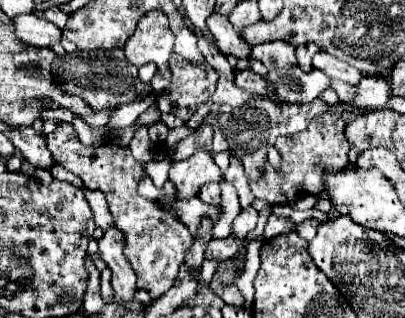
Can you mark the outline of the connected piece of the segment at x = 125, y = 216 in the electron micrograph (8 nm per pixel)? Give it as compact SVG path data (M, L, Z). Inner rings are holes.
M62 123L54 133L46 135L46 145L52 151L56 163L77 175L88 189L98 189L106 195L114 225L126 233L124 253L138 275L138 291L148 291L152 299L156 299L160 293L166 293L178 277L180 261L184 261L192 237L186 225L170 217L160 203L138 195L136 185L146 173L144 165L132 157L128 147L118 147L112 143L104 143L100 147L84 147L72 129L72 123ZM176 257L180 257L180 261Z

